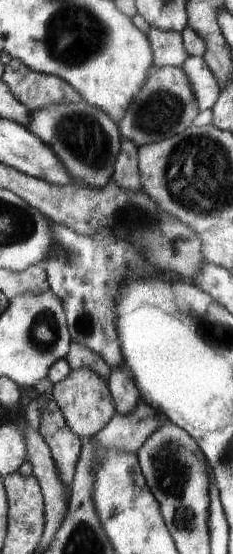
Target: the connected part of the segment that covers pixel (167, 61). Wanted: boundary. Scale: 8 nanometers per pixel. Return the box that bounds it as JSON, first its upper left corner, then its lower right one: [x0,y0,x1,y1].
[147,28,190,68]

